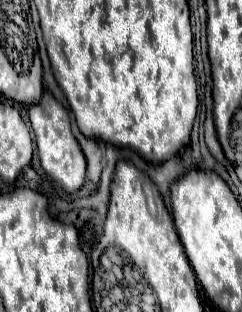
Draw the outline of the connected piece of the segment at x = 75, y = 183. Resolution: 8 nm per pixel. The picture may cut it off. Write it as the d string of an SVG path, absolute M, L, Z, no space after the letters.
M44 91L40 103L36 103L36 105L30 107L28 117L30 117L32 131L36 135L36 147L38 147L40 165L46 171L46 175L50 175L56 183L60 183L60 187L64 191L68 191L68 193L78 191L84 185L86 159L84 159L84 153L82 153L78 141L72 135L68 111L52 97L50 91Z

